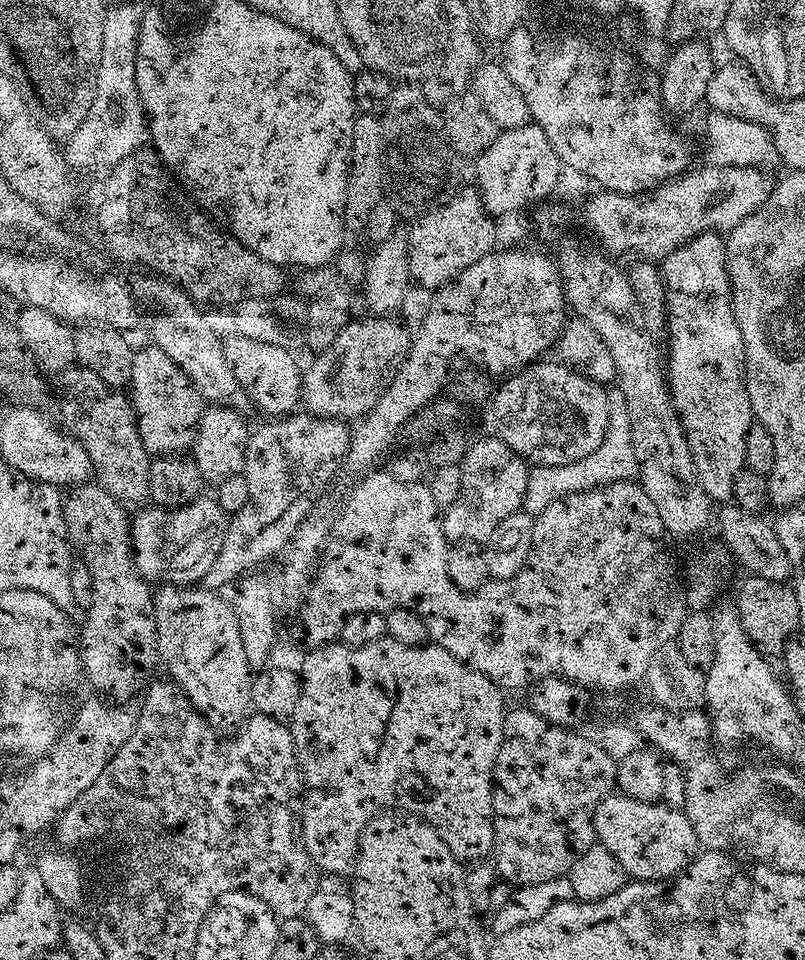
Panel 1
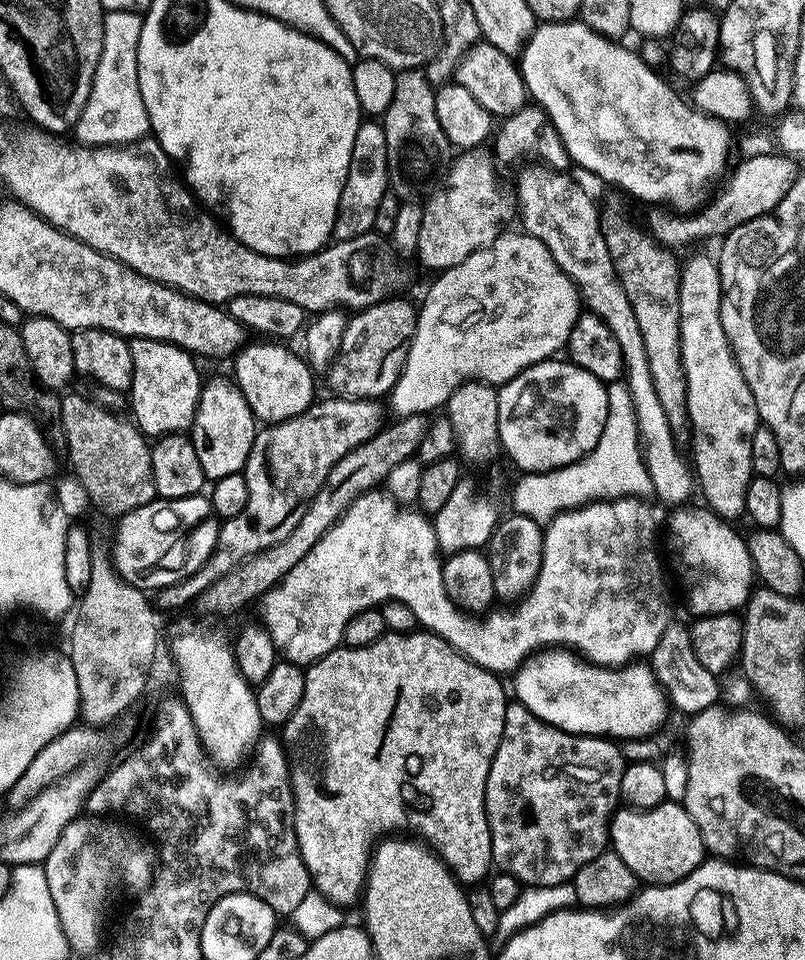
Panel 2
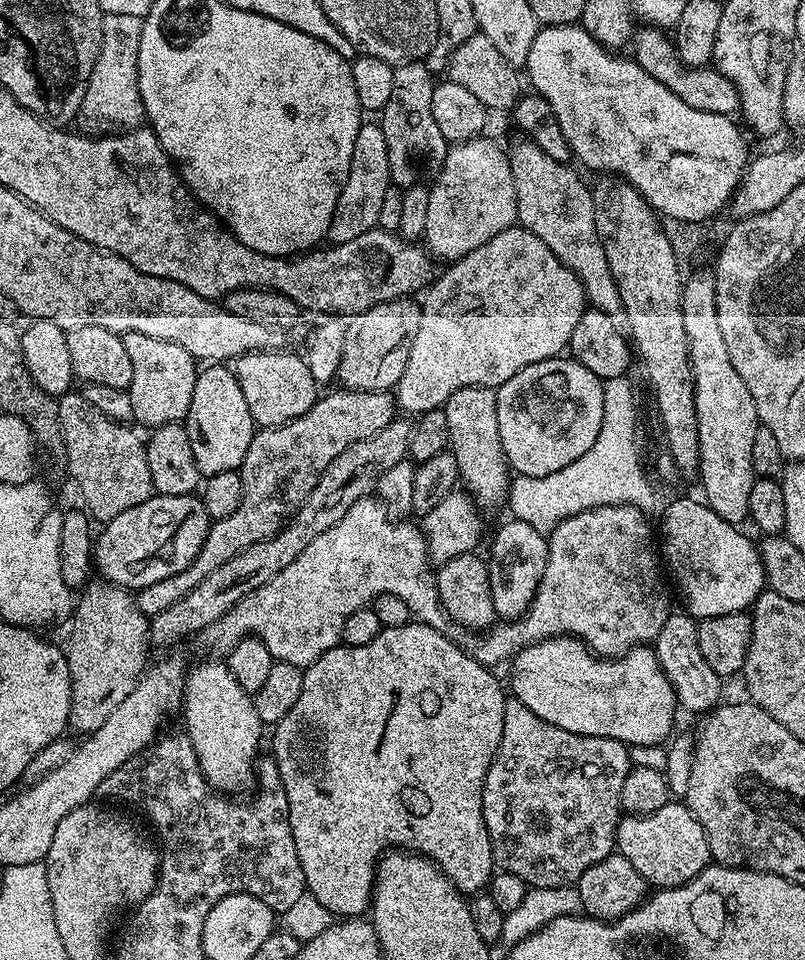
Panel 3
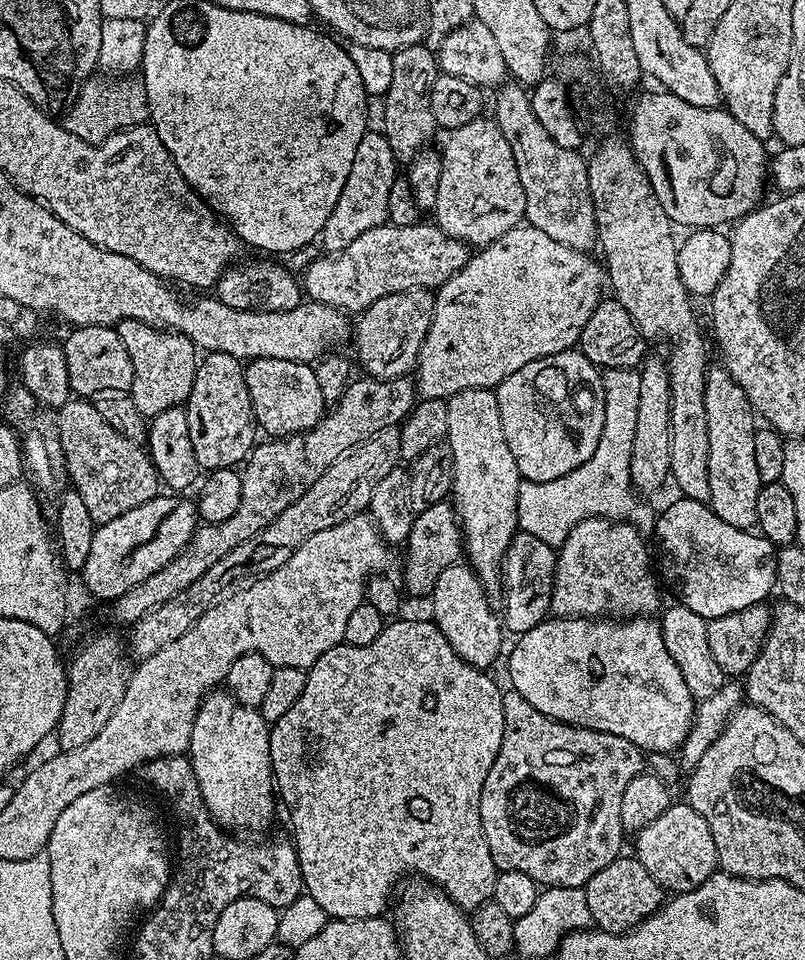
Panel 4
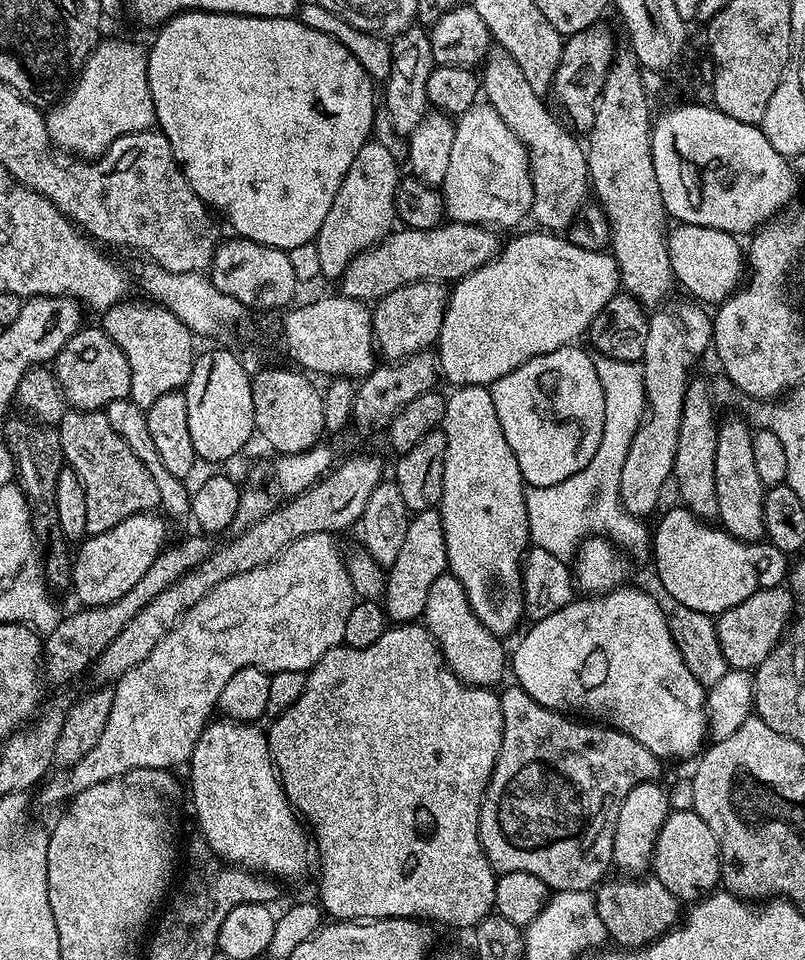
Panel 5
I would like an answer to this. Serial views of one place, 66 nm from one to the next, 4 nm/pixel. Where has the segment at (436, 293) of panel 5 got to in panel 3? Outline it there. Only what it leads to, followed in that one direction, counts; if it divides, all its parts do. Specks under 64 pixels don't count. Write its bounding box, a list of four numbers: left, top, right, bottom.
[338,298,422,392]

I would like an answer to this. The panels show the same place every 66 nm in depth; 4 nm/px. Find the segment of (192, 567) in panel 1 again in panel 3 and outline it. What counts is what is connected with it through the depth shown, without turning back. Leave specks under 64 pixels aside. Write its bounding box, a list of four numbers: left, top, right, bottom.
[94,494,210,590]

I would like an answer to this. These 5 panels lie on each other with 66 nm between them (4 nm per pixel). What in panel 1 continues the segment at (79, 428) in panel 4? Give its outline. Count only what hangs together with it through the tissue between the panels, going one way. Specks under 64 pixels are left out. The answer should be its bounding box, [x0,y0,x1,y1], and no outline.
[66,394,150,505]

